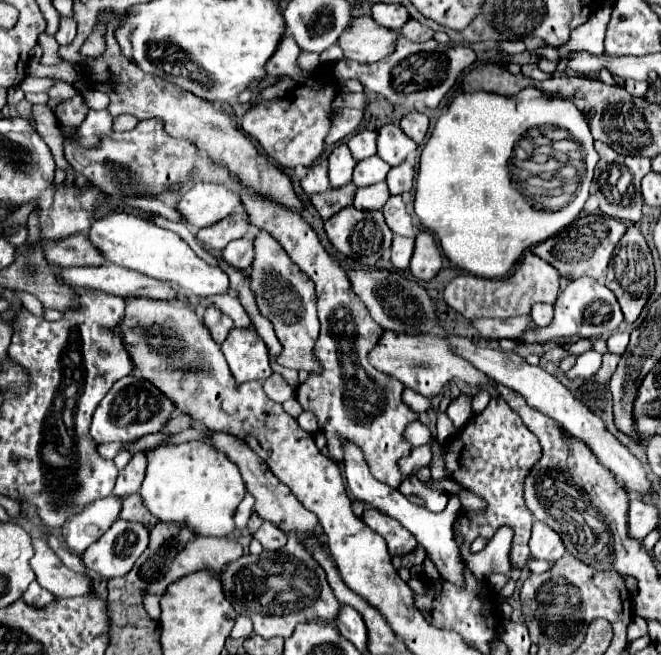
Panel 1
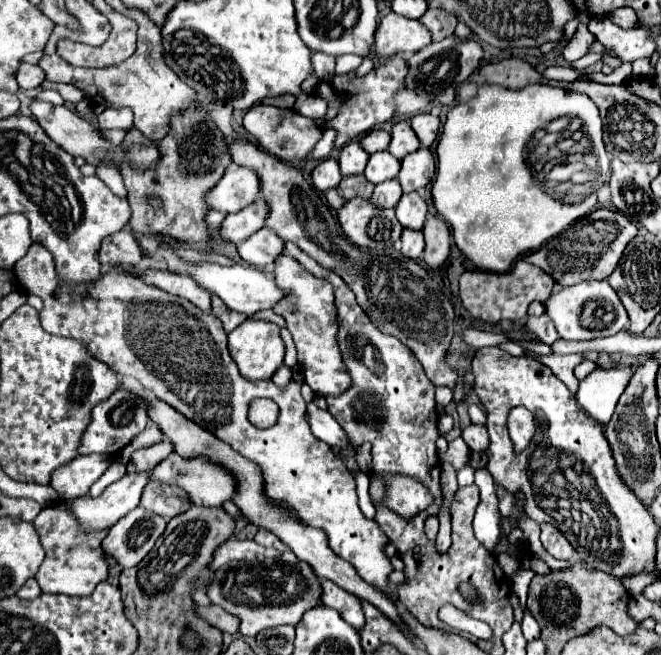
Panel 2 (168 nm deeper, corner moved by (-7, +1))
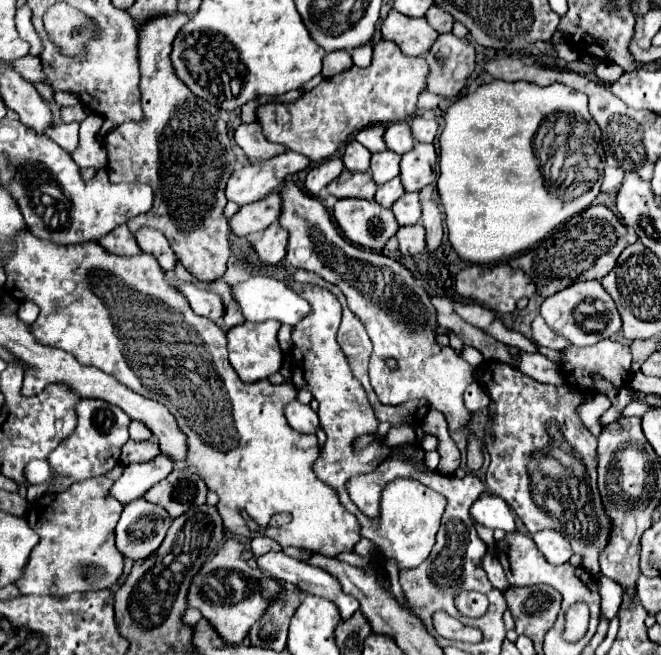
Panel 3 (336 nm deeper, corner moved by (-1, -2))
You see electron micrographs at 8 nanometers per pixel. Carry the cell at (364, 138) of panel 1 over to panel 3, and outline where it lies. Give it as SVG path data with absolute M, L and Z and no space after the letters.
M372 124L372 126L364 128L364 130L360 130L356 134L356 140L374 154L374 152L386 150L386 144L384 144L382 136L384 136L384 124Z

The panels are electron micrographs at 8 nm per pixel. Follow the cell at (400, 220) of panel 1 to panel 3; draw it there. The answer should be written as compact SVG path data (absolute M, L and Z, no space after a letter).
M404 194L400 200L396 200L392 204L392 212L398 220L400 226L410 226L410 224L416 224L420 220L420 214L422 214L422 208L420 208L420 202L418 202L418 194Z

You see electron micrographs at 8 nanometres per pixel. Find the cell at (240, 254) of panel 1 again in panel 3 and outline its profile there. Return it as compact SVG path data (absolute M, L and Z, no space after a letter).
M276 222L264 230L264 234L252 242L254 252L258 254L260 262L266 266L278 264L286 256L286 230L282 230Z

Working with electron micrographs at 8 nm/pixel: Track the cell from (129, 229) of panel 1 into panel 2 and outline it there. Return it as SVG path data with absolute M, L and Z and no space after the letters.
M162 243L158 247L158 251L162 253L164 261L168 263L170 271L176 271L176 273L188 273L192 275L200 285L202 289L218 295L230 309L238 311L238 313L244 313L246 317L252 317L254 313L258 311L264 311L264 309L272 309L278 301L282 301L284 297L288 297L290 293L280 289L276 283L274 283L274 277L272 275L266 275L264 271L256 269L256 267L250 267L250 265L232 265L232 267L226 267L226 265L216 265L216 263L200 263L200 265L186 265L182 261L178 261L178 257L174 257L174 251L168 243Z

